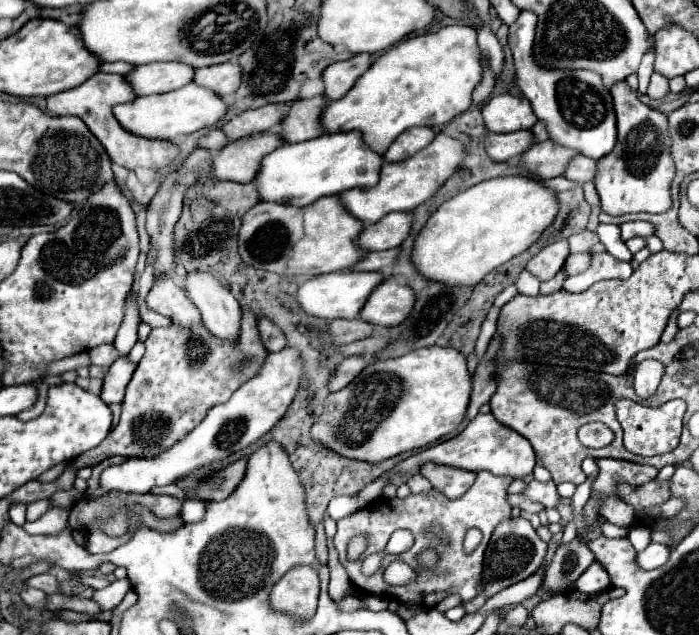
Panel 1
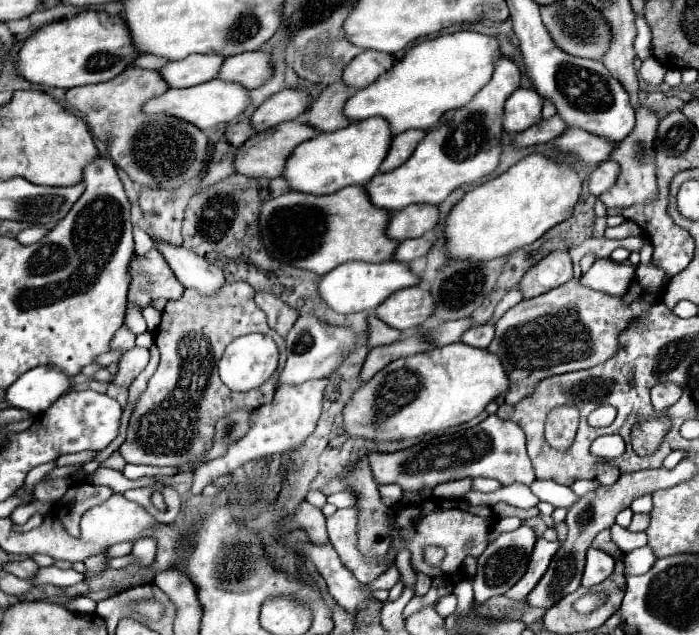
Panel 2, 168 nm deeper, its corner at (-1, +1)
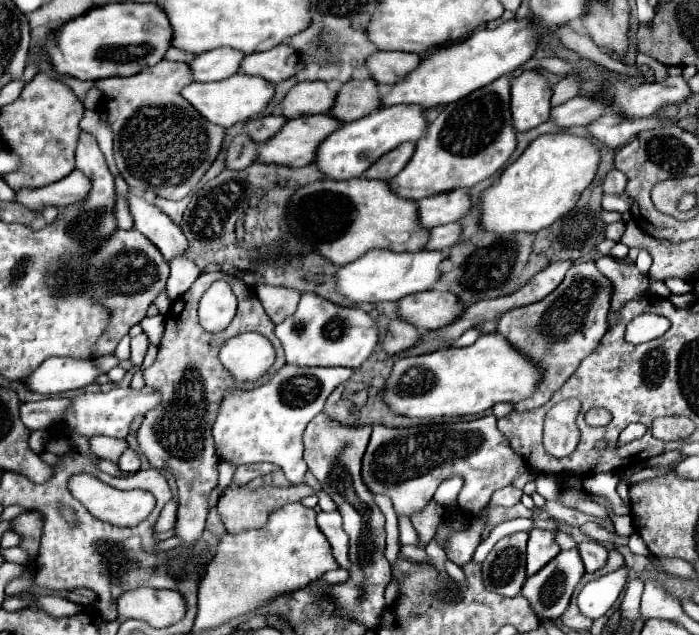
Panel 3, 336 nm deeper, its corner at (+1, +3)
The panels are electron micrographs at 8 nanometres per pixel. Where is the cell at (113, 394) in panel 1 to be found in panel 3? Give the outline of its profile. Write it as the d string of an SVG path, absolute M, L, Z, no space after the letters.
M139 333L137 337L131 339L131 363L133 363L133 367L139 367L143 363L147 347L149 347L149 339L145 333Z

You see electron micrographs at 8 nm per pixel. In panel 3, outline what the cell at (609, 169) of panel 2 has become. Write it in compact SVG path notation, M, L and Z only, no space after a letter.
M611 169L603 181L603 191L613 193L613 195L621 195L621 193L625 193L625 185L627 185L627 175L617 169Z

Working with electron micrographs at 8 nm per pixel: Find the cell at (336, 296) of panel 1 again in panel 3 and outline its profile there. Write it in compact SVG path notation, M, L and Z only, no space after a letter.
M373 249L353 263L343 265L337 271L337 289L353 303L367 301L399 301L407 295L433 289L441 277L441 263L447 255L443 251L417 251L395 253L389 249Z

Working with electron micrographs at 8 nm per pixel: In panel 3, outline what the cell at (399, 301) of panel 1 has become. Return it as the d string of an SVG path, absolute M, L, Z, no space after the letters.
M437 289L407 295L397 305L401 317L423 331L441 329L459 319L463 313L461 299L457 299L451 291L437 291Z

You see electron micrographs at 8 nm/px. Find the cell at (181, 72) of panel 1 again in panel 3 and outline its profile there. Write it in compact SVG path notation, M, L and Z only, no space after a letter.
M219 47L207 53L197 55L189 67L193 71L195 81L221 81L239 71L243 51L233 51L231 47Z

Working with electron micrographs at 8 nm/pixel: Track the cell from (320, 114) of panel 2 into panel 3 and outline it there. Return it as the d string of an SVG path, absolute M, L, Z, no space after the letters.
M351 79L341 87L329 115L347 123L347 121L361 119L379 107L381 107L381 91L377 81Z

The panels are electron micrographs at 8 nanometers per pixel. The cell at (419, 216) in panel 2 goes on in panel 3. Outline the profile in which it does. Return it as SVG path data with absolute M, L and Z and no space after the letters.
M467 189L447 191L445 195L433 195L419 201L419 219L423 227L431 229L437 225L459 221L471 209L471 197Z

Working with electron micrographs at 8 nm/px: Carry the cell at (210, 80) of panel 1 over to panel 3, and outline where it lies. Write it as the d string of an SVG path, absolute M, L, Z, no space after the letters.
M277 45L269 51L251 53L241 63L243 73L263 77L271 83L285 81L285 79L297 75L301 69L303 69L303 63L299 59L297 51L293 51L293 47L289 47L289 45Z

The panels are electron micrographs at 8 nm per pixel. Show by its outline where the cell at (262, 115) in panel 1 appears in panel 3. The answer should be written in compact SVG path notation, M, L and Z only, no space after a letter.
M325 81L297 83L281 103L283 115L287 119L295 119L303 115L329 113L329 107L333 107L333 97L337 97L337 93L331 91Z

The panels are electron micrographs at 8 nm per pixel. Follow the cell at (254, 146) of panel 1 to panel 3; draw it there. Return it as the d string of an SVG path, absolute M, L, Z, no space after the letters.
M309 115L309 117L291 119L285 123L285 127L279 131L279 135L275 135L267 143L259 145L259 159L257 161L287 165L287 167L309 165L315 161L317 147L325 141L325 137L329 137L333 131L337 131L339 125L341 123L337 123L337 119L333 119L331 115Z

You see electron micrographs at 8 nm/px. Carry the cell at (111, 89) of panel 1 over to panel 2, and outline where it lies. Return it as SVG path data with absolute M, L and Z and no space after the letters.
M129 67L109 81L73 87L67 91L65 99L75 113L85 115L91 131L105 145L111 161L121 167L135 183L147 187L155 185L161 189L177 189L203 171L209 137L195 125L181 119L141 113L141 105L145 101L165 91L167 85L159 73Z

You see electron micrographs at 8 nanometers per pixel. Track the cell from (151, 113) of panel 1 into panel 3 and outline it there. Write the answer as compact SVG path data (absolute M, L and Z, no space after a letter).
M237 73L229 79L215 81L215 83L191 83L181 91L181 95L211 123L221 125L221 127L231 127L239 121L247 121L247 119L259 115L261 111L265 111L265 107L269 105L269 101L275 95L275 85L261 77Z

